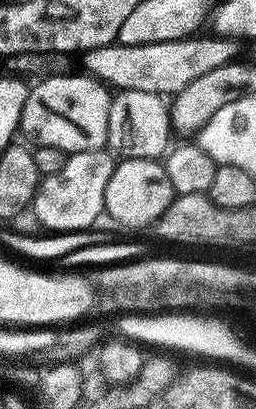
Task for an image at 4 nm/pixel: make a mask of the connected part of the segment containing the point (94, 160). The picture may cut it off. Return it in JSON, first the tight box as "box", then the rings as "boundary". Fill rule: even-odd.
{"box":[32,148,115,232],"boundary":[[[106,148],[69,155],[60,172],[52,172],[39,181],[32,214],[38,217],[42,226],[50,226],[54,222],[55,228],[58,229],[55,231],[58,232],[89,231],[92,227],[90,225],[98,217],[103,217],[108,180],[115,165],[115,155]]]}

